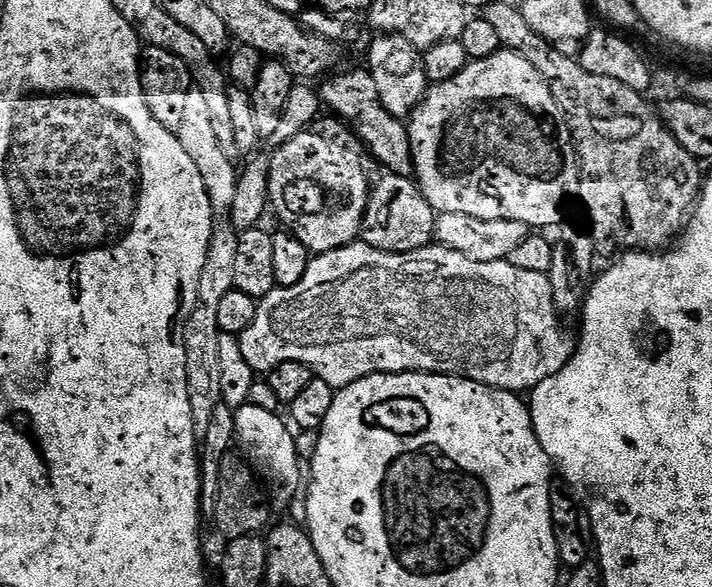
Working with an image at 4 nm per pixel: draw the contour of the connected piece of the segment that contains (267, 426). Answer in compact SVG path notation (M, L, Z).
M247 402L234 412L236 418L236 439L239 451L252 466L252 471L262 481L270 497L273 513L284 512L292 504L296 491L301 491L300 456L296 453L296 440L292 437L293 429L283 424L274 413L260 404Z

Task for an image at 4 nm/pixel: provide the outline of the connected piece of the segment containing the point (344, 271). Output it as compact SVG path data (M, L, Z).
M353 242L344 248L330 250L313 255L306 266L306 274L302 274L302 282L285 288L275 287L272 292L258 300L253 321L239 336L241 358L252 368L253 373L267 374L282 362L302 362L311 370L315 379L326 382L334 390L339 390L358 382L363 376L373 376L379 372L430 372L433 376L460 376L464 380L473 380L491 388L500 388L503 392L517 394L527 393L538 386L546 378L558 374L568 363L574 351L564 337L564 328L560 325L561 317L552 305L552 283L545 274L534 274L534 270L518 270L518 266L510 266L506 260L494 262L474 262L474 258L466 258L466 254L458 254L458 250L445 248L439 242L433 242L422 250L414 250L406 254L374 250L363 242Z

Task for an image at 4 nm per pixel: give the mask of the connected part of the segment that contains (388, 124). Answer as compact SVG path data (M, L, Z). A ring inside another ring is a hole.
M363 67L360 68L354 69L353 72L337 71L323 81L324 85L319 85L318 95L323 107L327 111L329 108L332 111L329 113L333 117L347 122L352 131L360 137L360 143L364 145L367 155L371 159L373 156L378 163L385 164L388 167L385 169L391 175L411 177L414 169L408 125L401 117L392 116L390 110L386 110L386 106L382 106L382 102L378 98L378 88L374 86L371 72Z

